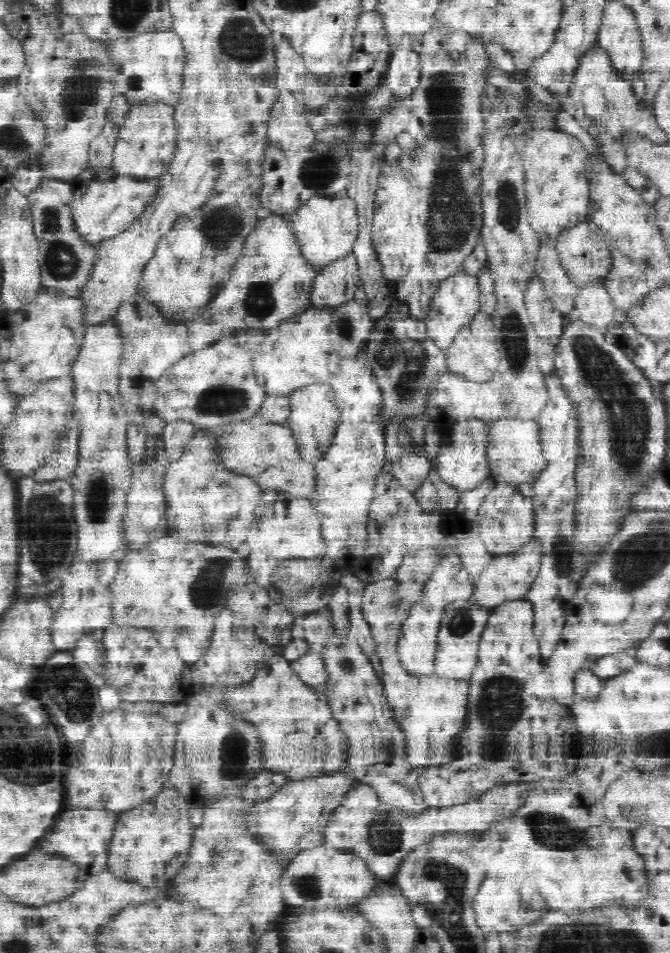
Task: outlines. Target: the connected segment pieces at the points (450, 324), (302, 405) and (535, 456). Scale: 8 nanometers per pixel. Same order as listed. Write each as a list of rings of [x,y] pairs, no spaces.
[[[459,273],[444,281],[430,297],[424,316],[426,326],[428,326],[428,336],[444,352],[453,346],[458,336],[465,332],[476,314],[480,312],[480,289],[471,276]]]
[[[310,384],[294,391],[288,397],[291,402],[288,426],[292,429],[296,439],[304,445],[303,456],[310,462],[314,462],[320,456],[320,452],[327,447],[333,432],[336,432],[336,427],[339,424],[340,412],[335,403],[335,395],[329,384]]]
[[[500,420],[486,425],[487,453],[495,467],[497,481],[532,481],[539,479],[539,474],[546,468],[540,440],[540,426],[534,420]]]

